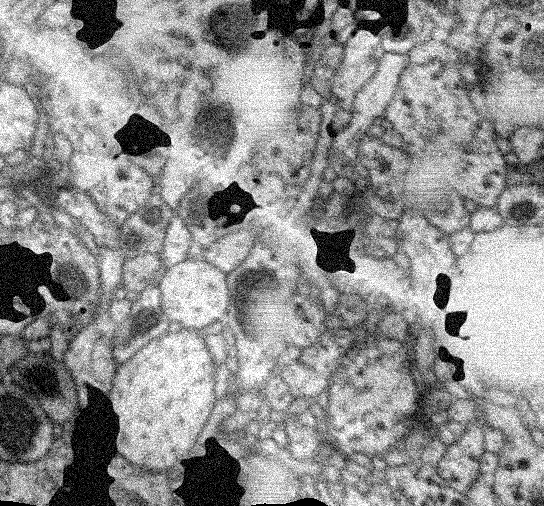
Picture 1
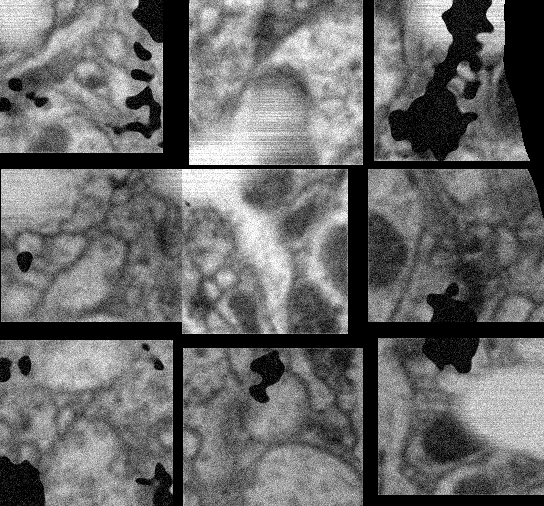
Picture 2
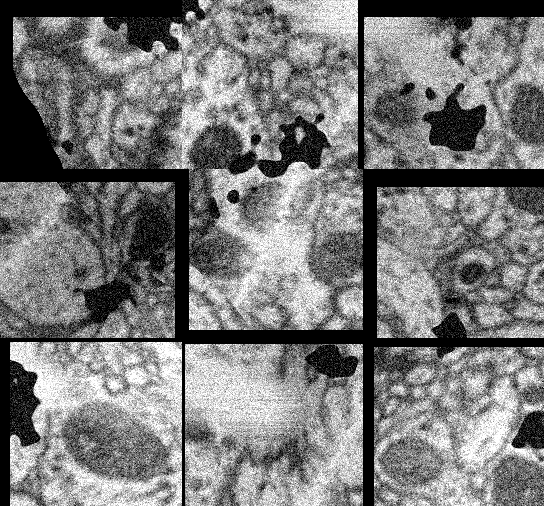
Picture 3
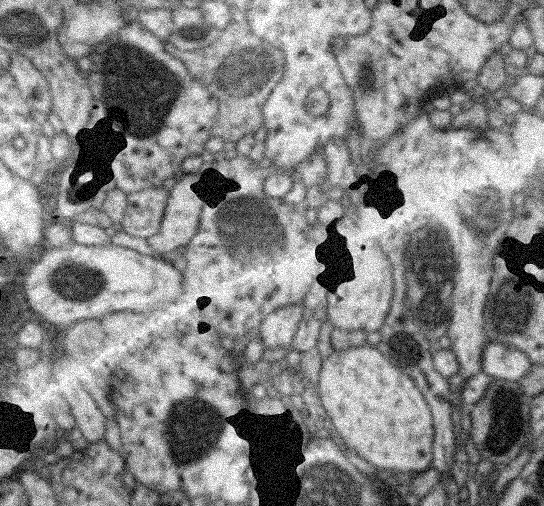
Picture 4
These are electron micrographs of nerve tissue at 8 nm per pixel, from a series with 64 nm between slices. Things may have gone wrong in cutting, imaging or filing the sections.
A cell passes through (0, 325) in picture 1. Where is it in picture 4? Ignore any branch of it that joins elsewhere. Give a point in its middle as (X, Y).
(500, 362)

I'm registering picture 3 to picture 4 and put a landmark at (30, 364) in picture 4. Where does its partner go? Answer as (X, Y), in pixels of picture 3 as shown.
(91, 129)

